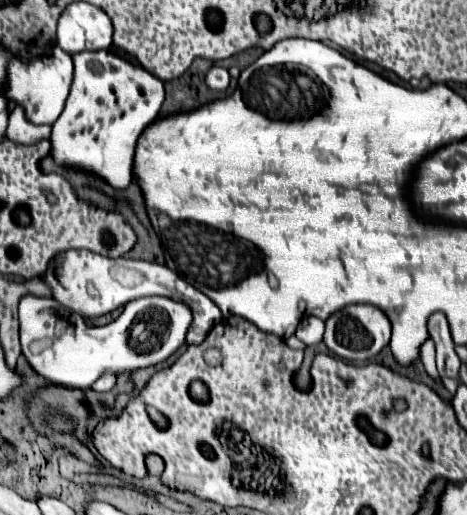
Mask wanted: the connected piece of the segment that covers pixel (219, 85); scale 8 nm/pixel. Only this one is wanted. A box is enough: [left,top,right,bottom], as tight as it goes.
[206,66,230,92]

